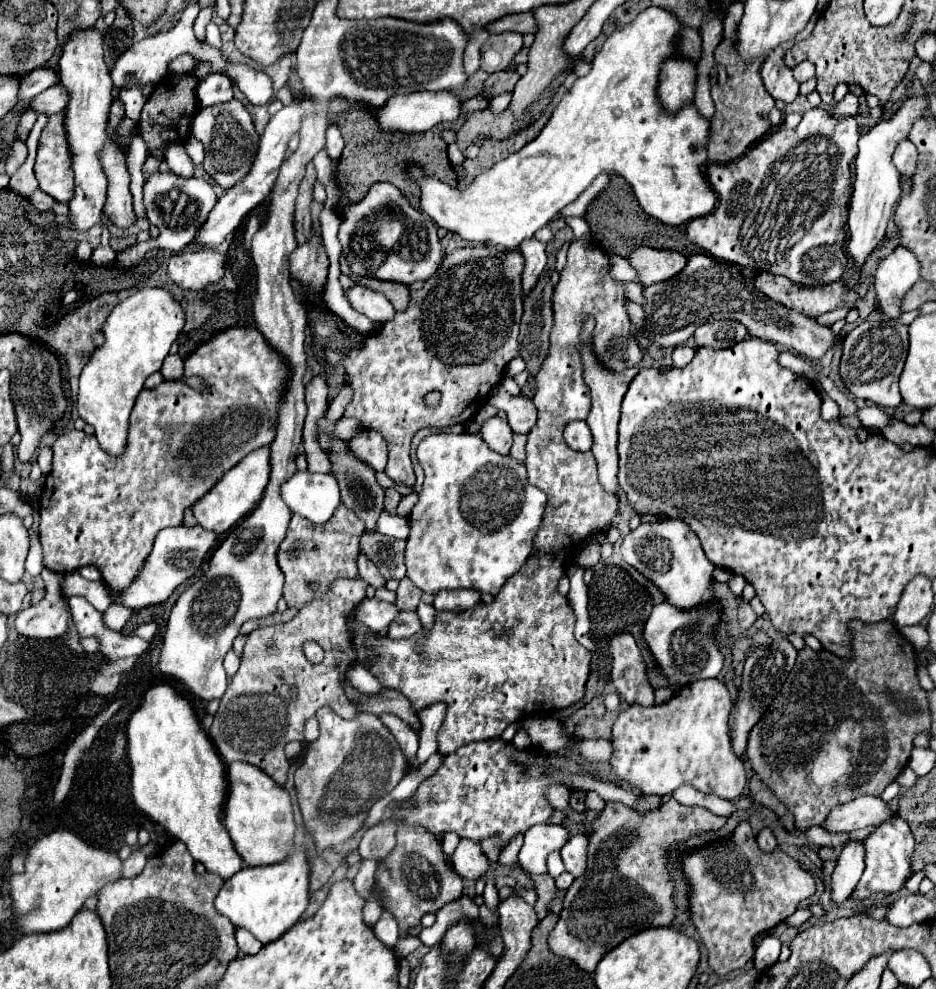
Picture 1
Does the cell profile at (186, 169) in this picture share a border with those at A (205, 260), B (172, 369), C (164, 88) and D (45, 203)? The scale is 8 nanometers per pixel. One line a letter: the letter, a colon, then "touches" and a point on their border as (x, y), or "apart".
A: apart
B: apart
C: touches (168, 145)
D: apart

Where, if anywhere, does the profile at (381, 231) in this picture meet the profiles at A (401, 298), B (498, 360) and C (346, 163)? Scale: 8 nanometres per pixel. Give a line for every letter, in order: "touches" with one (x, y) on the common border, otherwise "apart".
A: touches (370, 276)
B: touches (437, 268)
C: touches (394, 186)

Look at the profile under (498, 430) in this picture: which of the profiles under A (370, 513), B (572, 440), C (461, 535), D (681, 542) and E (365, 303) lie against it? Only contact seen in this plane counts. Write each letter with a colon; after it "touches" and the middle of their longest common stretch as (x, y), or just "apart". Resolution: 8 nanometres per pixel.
A: apart
B: apart
C: touches (491, 447)
D: apart
E: apart

